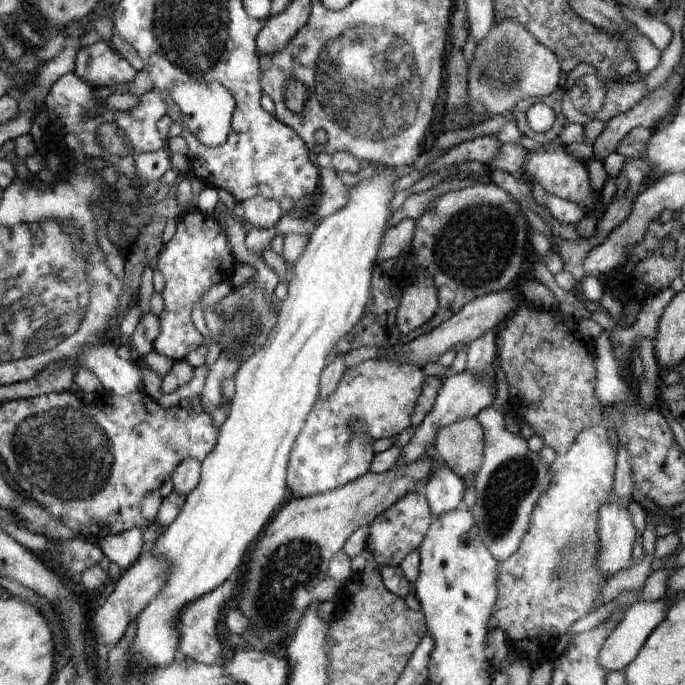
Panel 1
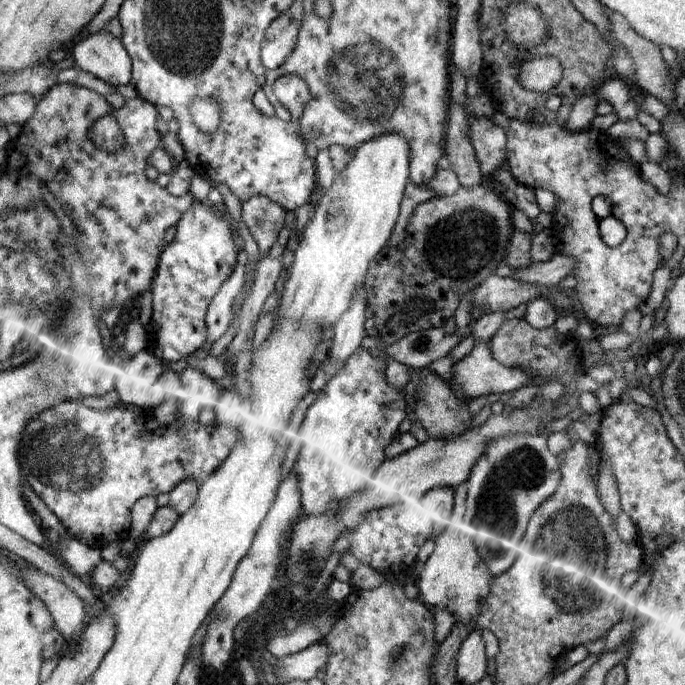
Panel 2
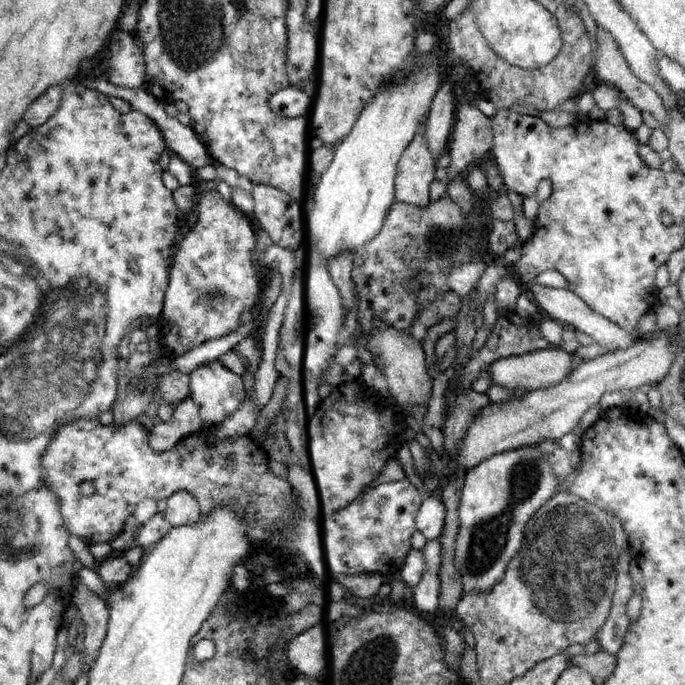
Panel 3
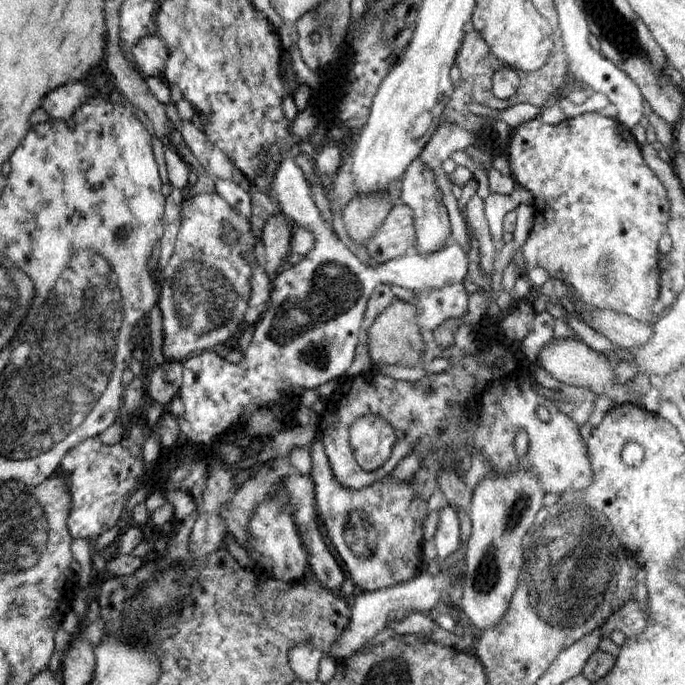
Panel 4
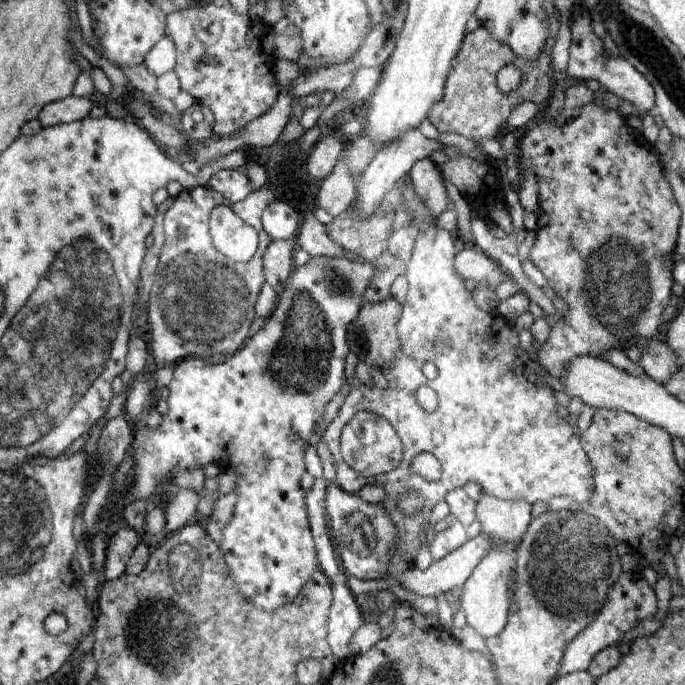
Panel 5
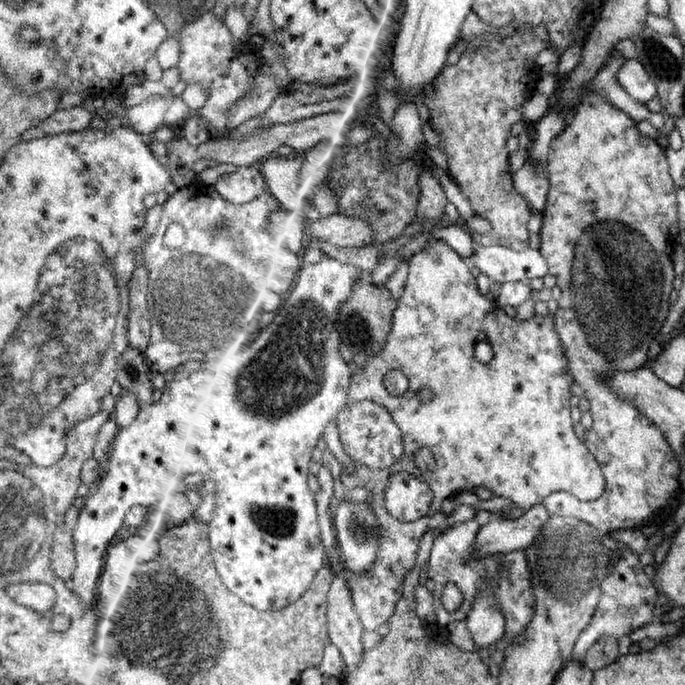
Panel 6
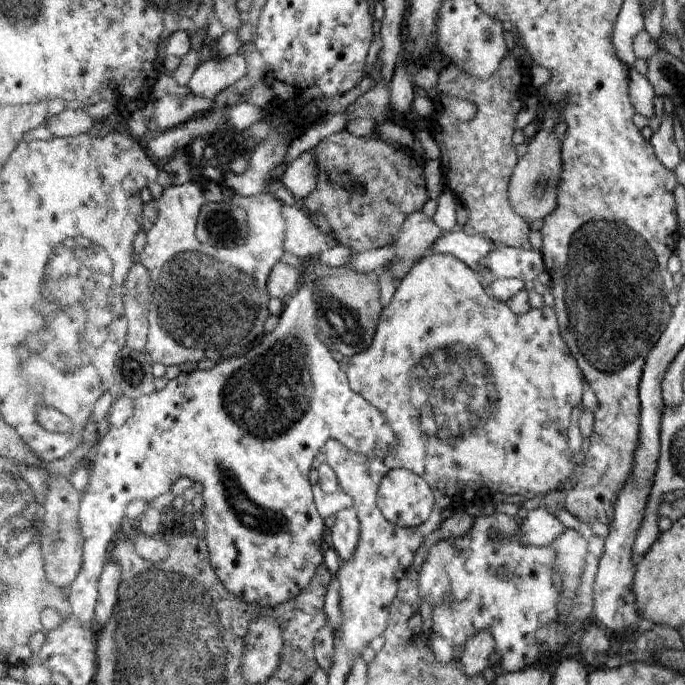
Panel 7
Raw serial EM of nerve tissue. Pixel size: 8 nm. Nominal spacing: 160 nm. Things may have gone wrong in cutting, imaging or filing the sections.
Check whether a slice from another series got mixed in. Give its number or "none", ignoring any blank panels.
none

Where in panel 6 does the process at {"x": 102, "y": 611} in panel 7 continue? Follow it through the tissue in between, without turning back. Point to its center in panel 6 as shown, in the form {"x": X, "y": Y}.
{"x": 118, "y": 563}

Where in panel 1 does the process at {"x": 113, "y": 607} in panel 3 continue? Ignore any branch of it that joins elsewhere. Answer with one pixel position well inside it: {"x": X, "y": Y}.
{"x": 243, "y": 481}

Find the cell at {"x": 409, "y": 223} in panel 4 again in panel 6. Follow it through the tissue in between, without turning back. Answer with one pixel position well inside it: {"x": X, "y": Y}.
{"x": 342, "y": 232}

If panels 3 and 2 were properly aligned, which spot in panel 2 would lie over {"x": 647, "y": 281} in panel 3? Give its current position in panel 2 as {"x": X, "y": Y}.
{"x": 649, "y": 279}

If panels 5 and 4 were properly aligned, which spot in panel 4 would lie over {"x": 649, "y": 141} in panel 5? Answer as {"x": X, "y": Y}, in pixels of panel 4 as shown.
{"x": 637, "y": 137}

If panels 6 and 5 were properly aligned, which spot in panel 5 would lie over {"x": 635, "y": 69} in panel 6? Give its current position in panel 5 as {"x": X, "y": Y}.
{"x": 634, "y": 72}

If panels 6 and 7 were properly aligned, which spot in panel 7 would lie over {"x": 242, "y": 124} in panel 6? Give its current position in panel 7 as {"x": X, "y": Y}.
{"x": 243, "y": 121}

